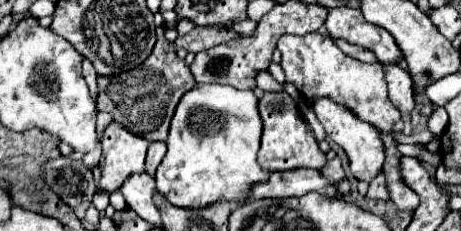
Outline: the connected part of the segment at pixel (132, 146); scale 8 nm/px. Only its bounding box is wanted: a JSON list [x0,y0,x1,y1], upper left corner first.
[97,123,149,191]

